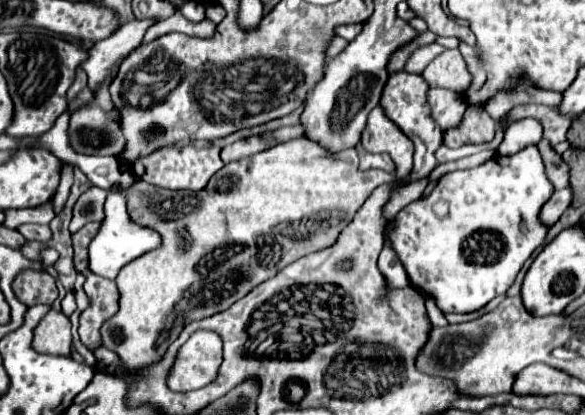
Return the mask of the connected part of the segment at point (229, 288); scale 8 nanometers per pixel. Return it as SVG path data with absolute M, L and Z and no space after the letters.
M375 107L369 113L367 129L362 133L361 142L369 153L389 154L396 166L396 175L385 171L361 171L359 175L359 157L355 149L345 149L339 153L343 157L339 157L327 151L323 145L300 137L279 143L277 147L257 153L249 159L225 165L211 177L205 189L193 195L197 201L191 201L189 191L159 189L135 179L129 185L129 191L125 191L127 211L137 223L155 227L155 231L159 231L163 237L163 245L161 249L141 255L119 271L119 311L101 327L101 339L105 347L113 349L125 367L149 365L165 353L167 345L177 339L179 331L187 323L229 309L255 285L271 279L271 275L277 275L295 259L331 247L343 227L351 223L355 211L377 187L401 181L413 169L413 141L383 115L381 107Z

